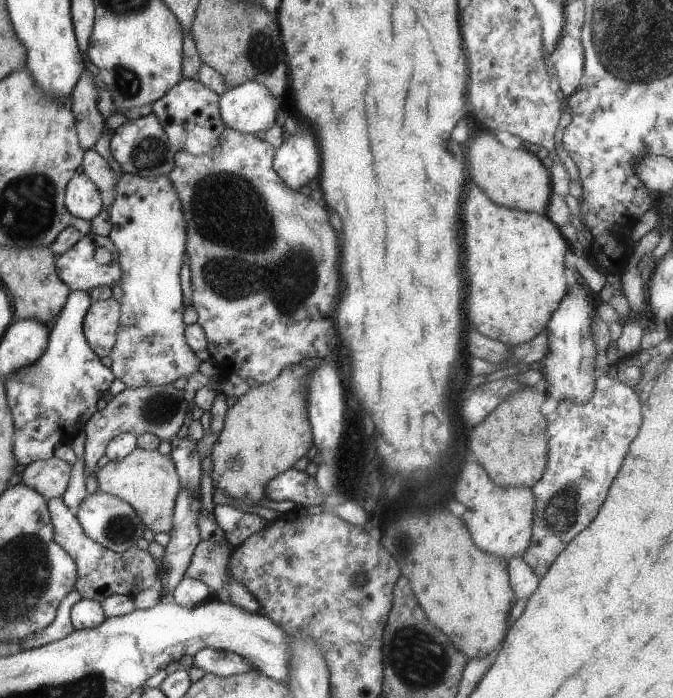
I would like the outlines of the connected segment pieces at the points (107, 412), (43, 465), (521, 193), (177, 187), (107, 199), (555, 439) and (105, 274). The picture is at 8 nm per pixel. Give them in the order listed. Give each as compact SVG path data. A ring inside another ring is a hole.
M172 384L145 387L125 387L124 390L106 402L102 410L93 412L81 428L85 433L83 453L83 476L85 480L96 472L96 462L104 455L108 440L121 433L140 434L151 433L160 441L170 440L181 428L190 405L183 400L182 390L176 390Z
M54 455L47 460L36 460L25 466L20 474L19 484L25 484L39 492L47 501L61 497L71 478L71 464Z
M484 129L469 140L467 172L473 184L479 186L491 202L509 209L546 214L551 196L550 176L548 168L541 163L540 155L524 148L509 149L495 138L494 133Z
M228 129L221 132L219 144L211 148L205 156L193 156L187 152L175 151L173 154L173 168L167 174L167 180L171 182L177 200L181 204L181 214L185 220L185 252L183 257L190 272L191 305L197 312L196 323L201 326L206 338L206 349L219 369L219 376L229 378L231 376L240 379L255 380L257 383L269 382L275 378L286 366L298 364L305 358L323 358L327 356L329 344L333 342L333 324L331 324L331 312L335 306L335 294L337 294L337 242L335 232L329 226L327 212L323 206L319 206L309 196L303 196L297 190L291 190L281 182L278 174L272 167L275 151L271 145L264 140L256 138L249 133L237 132Z
M93 148L84 151L80 168L85 173L85 176L90 178L93 184L97 186L97 190L101 194L102 206L107 210L114 199L117 174L109 168L109 164Z
M593 368L595 373L595 386L591 392L591 398L585 404L561 400L553 408L553 412L545 415L545 436L547 436L546 465L541 478L531 486L534 496L533 522L531 522L531 538L529 546L521 554L525 564L531 572L541 578L555 557L567 546L567 543L589 526L593 516L597 514L601 502L605 500L607 488L615 474L619 472L619 466L623 462L629 443L641 424L641 405L633 386L627 386L622 381L613 380L607 373L600 373Z
M87 233L77 240L69 250L65 250L63 254L55 257L55 272L61 282L64 282L70 291L88 292L98 286L109 286L119 284L121 278L119 268L118 252L109 237L102 237L96 234ZM107 250L107 264L99 262L95 258L95 252L105 252Z

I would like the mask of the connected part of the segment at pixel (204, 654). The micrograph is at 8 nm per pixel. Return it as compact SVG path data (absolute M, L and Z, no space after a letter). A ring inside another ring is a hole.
M205 647L193 655L195 668L211 673L215 676L225 677L249 672L252 667L248 660L241 658L233 652Z

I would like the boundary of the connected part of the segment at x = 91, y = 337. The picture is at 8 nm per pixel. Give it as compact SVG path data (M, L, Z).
M109 297L92 302L83 317L85 340L99 358L107 356L115 346L119 309L119 303Z

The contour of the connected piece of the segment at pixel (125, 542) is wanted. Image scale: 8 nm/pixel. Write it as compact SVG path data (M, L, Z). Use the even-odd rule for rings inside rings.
M94 491L93 494L82 496L79 507L76 509L75 516L79 522L83 532L95 542L101 544L111 550L121 554L124 550L135 547L137 541L143 539L145 526L136 516L136 512L119 498L110 494Z

